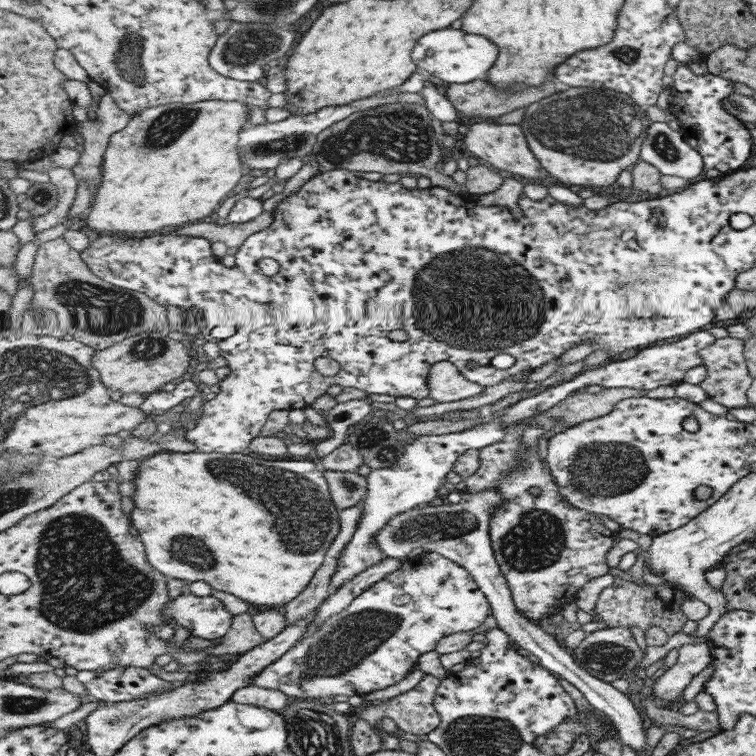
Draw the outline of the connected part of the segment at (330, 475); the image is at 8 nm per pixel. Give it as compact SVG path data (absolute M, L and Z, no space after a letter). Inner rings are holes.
M328 470L324 473L330 484L334 503L340 510L351 508L366 499L368 477L355 472Z

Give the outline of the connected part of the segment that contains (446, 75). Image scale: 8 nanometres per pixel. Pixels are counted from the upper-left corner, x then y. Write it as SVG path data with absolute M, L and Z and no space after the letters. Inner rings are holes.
M449 27L434 30L421 38L412 57L418 67L439 79L449 84L466 84L473 80L488 80L489 71L496 66L500 56L499 50L489 37Z

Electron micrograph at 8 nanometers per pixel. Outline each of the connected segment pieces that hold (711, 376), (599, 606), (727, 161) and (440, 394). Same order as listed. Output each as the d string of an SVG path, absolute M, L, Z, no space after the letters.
M719 338L712 344L701 350L697 350L695 355L700 356L702 366L705 368L706 376L698 385L713 402L730 408L746 406L745 391L751 384L751 375L747 371L745 358L742 354L743 341L735 338Z
M621 579L601 591L596 604L596 614L606 627L635 626L645 632L650 626L659 626L670 636L679 632L681 626L687 622L680 608L681 604L690 598L681 587L669 582L639 585Z
M681 63L672 75L673 83L669 90L673 100L668 105L668 111L679 122L679 133L686 143L701 155L702 168L715 168L727 174L739 169L745 164L751 151L751 137L743 122L722 108L727 96L735 94L733 82L720 76L694 75L687 69L687 65Z
M443 361L433 366L428 383L430 388L428 397L437 403L455 402L459 399L469 398L479 394L485 388L485 386L467 380L465 376L460 374L459 368L450 361Z

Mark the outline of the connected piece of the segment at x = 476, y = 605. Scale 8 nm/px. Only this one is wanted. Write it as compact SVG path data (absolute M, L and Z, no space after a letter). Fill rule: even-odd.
M438 552L423 554L405 561L399 570L387 579L377 582L349 603L347 608L329 617L314 633L307 635L295 647L286 652L277 662L270 664L258 674L253 685L280 690L292 699L326 700L333 696L365 696L373 690L389 688L401 682L421 654L434 650L444 636L457 631L475 630L494 614L488 596L464 565L449 560Z

